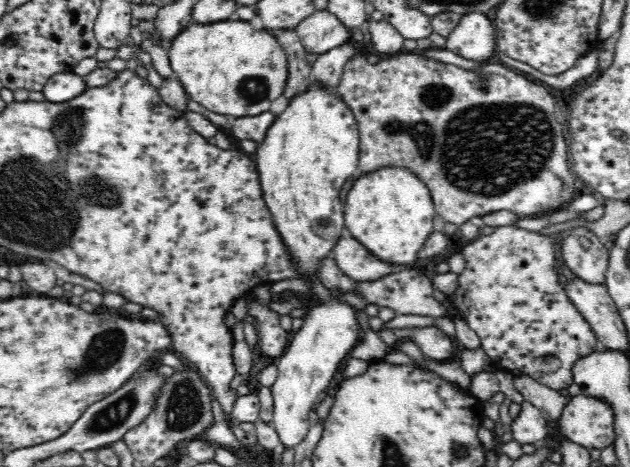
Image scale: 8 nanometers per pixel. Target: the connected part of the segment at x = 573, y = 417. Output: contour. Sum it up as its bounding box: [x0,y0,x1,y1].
[558,393,614,450]

